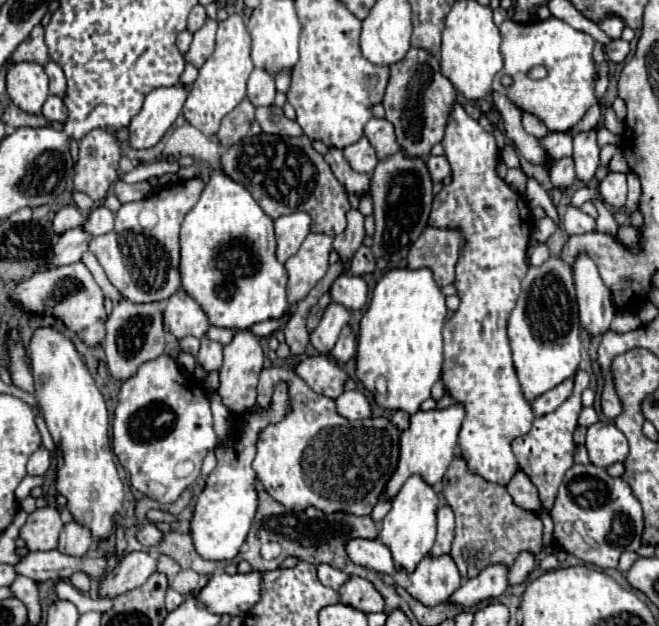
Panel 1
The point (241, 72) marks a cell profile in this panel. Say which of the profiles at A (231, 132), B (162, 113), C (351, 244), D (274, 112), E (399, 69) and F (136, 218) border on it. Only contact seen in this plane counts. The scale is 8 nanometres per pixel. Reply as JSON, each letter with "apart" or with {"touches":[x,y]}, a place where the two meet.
{"A":{"touches":[226,114]},"B":{"touches":[185,99]},"C":"apart","D":"apart","E":"apart","F":"apart"}

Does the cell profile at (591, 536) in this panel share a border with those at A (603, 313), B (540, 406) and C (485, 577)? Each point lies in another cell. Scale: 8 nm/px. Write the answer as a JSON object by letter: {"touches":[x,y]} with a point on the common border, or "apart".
{"A":"apart","B":"apart","C":"apart"}

